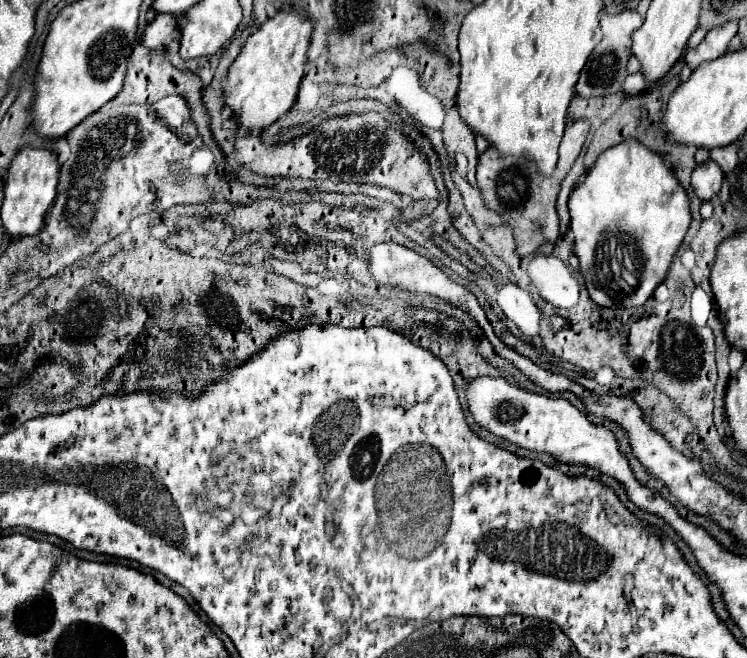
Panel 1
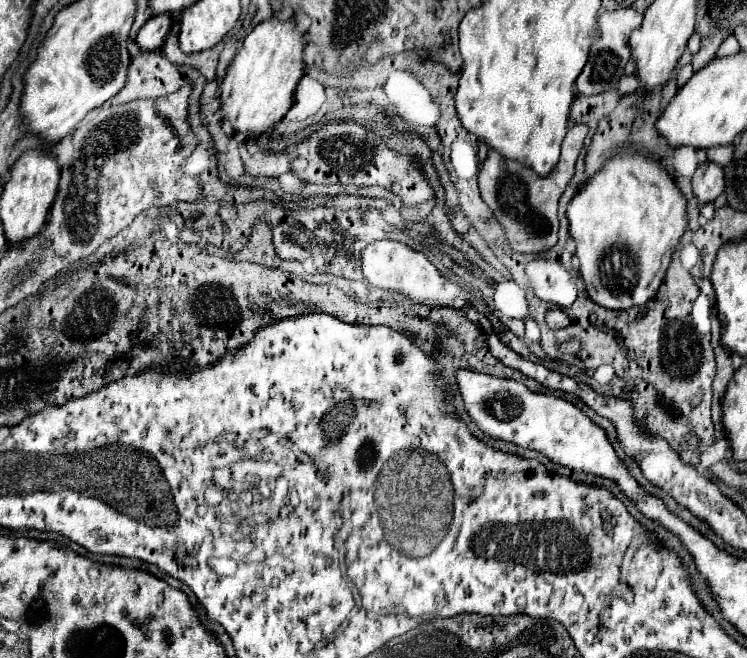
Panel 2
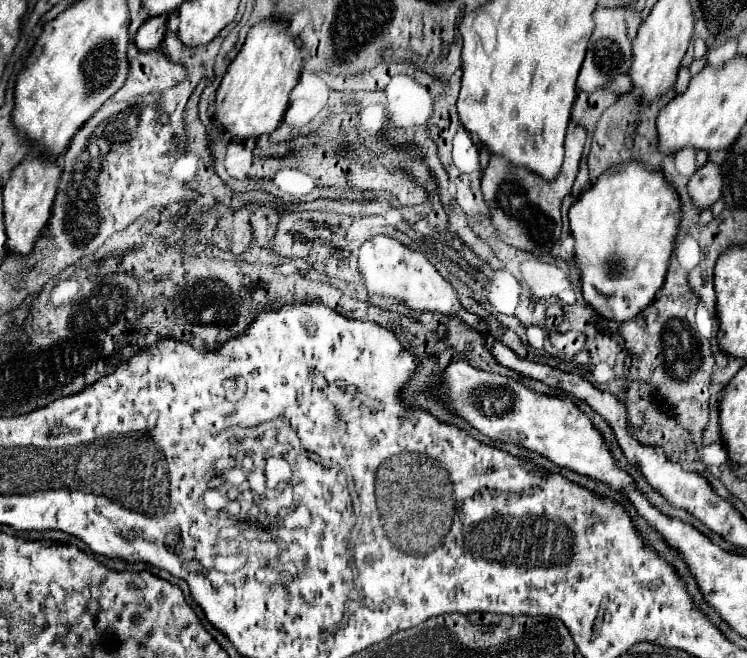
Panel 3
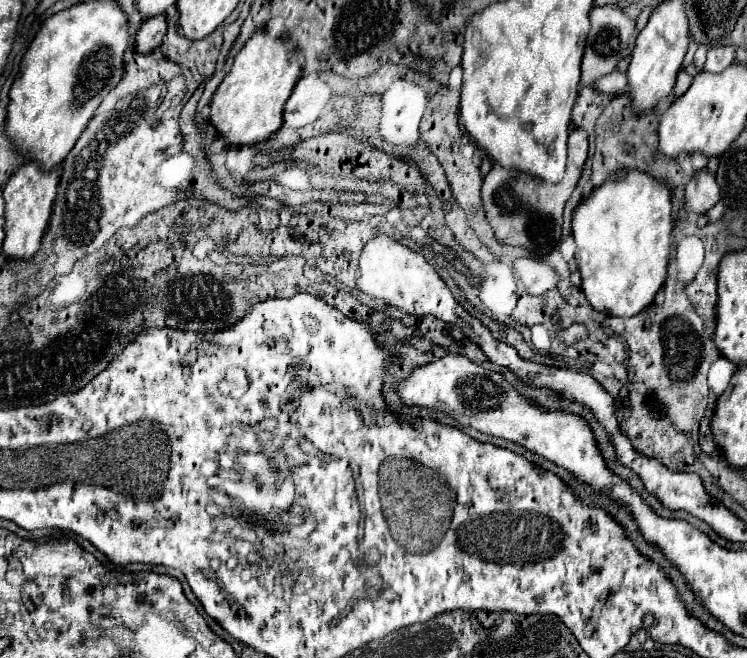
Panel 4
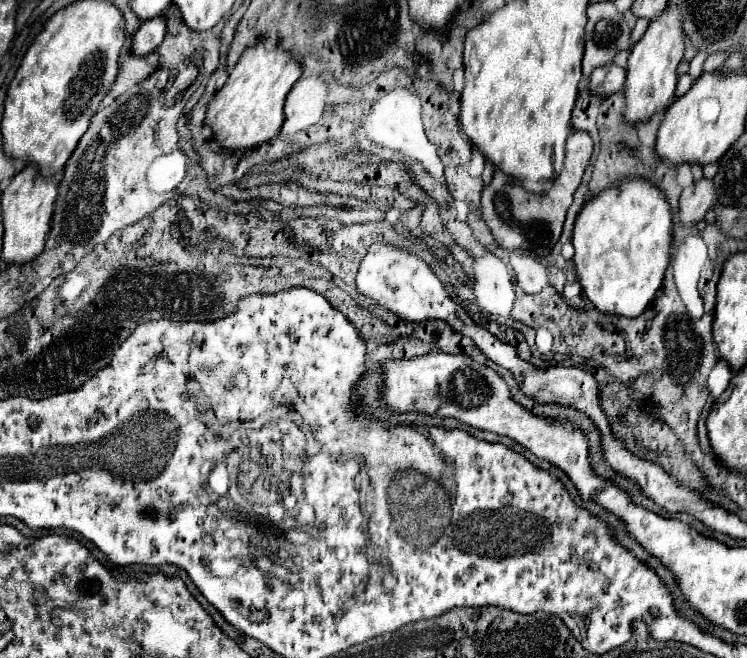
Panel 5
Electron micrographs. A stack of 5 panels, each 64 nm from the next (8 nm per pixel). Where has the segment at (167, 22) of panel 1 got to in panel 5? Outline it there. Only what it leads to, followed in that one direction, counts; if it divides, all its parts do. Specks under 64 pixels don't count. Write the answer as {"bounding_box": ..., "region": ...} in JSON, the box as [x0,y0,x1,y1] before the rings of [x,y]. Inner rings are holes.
{"bounding_box":[132,18,166,56],"region":[[[152,18],[140,24],[138,32],[134,34],[132,40],[132,54],[134,56],[146,56],[150,54],[154,48],[158,48],[158,44],[164,40],[166,36],[166,22],[164,18]]]}

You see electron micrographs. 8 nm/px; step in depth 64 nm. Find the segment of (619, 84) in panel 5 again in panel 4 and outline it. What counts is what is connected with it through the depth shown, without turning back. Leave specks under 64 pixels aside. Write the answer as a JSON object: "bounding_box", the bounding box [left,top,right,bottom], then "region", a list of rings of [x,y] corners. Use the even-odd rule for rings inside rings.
{"bounding_box":[594,72,628,96],"region":[[[612,72],[610,76],[602,76],[600,80],[596,80],[594,88],[604,94],[616,96],[616,94],[624,94],[628,90],[628,80],[626,80],[624,72]]]}

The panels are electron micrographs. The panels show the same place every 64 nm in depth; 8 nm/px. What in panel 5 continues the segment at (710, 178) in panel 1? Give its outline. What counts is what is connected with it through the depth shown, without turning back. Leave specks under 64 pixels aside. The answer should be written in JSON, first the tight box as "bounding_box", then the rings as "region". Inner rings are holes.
{"bounding_box":[680,180,716,226],"region":[[[698,180],[692,186],[682,190],[680,196],[680,220],[684,226],[694,226],[698,220],[704,218],[704,214],[710,210],[710,206],[716,202],[716,192],[712,180]]]}

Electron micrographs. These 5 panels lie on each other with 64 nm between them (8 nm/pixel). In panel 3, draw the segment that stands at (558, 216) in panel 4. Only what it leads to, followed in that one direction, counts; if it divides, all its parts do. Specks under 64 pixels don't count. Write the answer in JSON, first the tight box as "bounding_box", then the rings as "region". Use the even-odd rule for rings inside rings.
{"bounding_box":[482,126,586,256],"region":[[[570,126],[566,134],[566,158],[562,164],[562,170],[556,180],[542,182],[542,178],[526,168],[514,166],[500,156],[492,156],[486,172],[482,174],[482,194],[490,210],[492,224],[498,230],[498,236],[520,250],[532,252],[536,256],[550,254],[552,246],[560,238],[562,228],[562,216],[560,206],[564,196],[570,194],[572,184],[578,176],[578,166],[582,158],[582,150],[586,144],[586,130],[582,126]]]}

